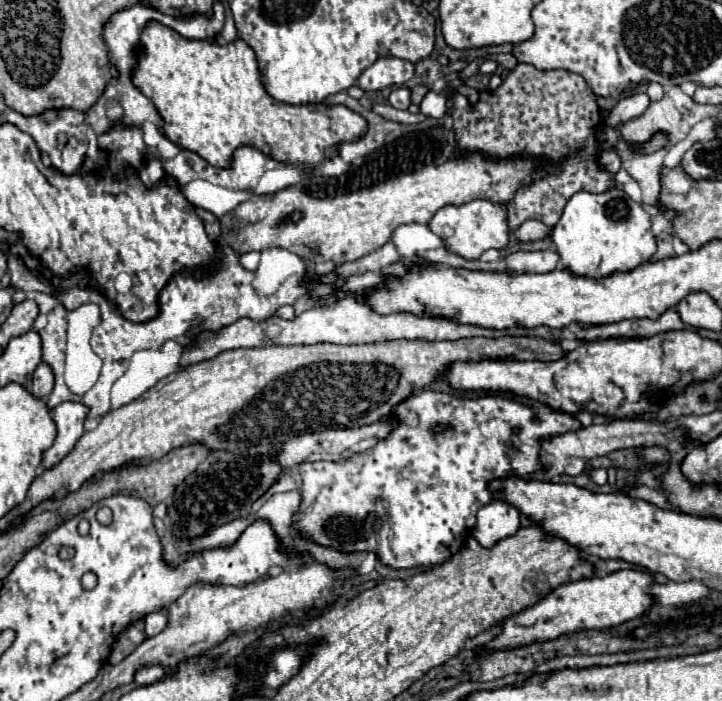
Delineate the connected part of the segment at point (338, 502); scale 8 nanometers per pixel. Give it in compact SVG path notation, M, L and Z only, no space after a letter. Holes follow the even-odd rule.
M432 390L406 398L406 402L396 406L394 414L402 418L402 426L390 438L378 442L378 446L350 456L346 462L302 462L302 508L294 516L296 528L314 542L344 552L376 552L392 568L436 566L446 562L450 554L456 554L466 544L468 530L476 524L476 512L498 498L490 494L488 482L508 474L528 476L542 468L538 466L538 442L534 442L538 434L560 434L580 428L580 422L570 414L554 412L544 404L524 406L500 396L454 398ZM438 422L454 422L454 430L446 438L442 434L430 434L430 426ZM510 426L522 426L522 438L518 438L522 450L506 450Z

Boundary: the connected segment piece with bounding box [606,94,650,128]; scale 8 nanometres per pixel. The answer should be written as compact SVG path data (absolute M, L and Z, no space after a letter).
M636 94L636 96L626 96L622 98L612 110L610 110L610 118L606 120L608 126L618 128L622 122L636 118L638 114L642 114L650 104L648 94Z

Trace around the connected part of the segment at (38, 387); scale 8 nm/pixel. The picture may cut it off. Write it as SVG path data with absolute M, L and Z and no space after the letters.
M40 362L40 366L34 372L32 378L32 394L38 398L46 398L54 388L54 372L46 362Z

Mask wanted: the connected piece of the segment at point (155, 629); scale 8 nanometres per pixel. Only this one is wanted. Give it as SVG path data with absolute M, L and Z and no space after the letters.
M164 610L152 612L152 614L144 616L144 622L146 622L146 636L152 638L166 628L166 612Z

